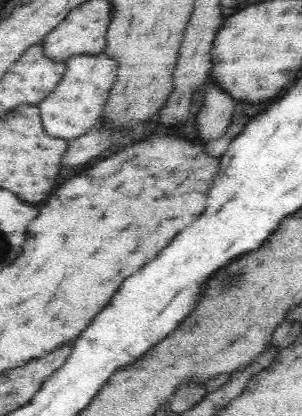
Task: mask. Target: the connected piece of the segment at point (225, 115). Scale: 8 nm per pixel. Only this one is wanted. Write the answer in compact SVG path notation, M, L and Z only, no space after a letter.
M209 82L205 85L205 93L202 106L194 116L198 138L202 144L208 144L216 138L225 134L228 124L233 118L234 107L238 102L232 100L228 93L220 92L220 89L211 86Z

